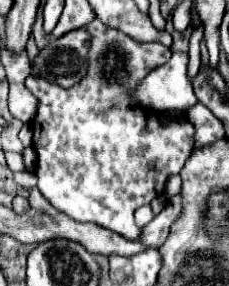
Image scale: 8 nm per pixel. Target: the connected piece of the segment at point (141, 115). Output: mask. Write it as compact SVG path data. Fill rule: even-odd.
M98 18L86 30L92 34L88 74L70 88L60 87L43 78L29 76L26 86L38 98L38 112L32 120L34 150L36 150L36 176L42 196L60 212L78 222L94 222L128 240L138 240L142 228L134 222L136 208L152 202L164 192L164 182L172 174L180 174L194 146L194 128L186 120L160 126L160 114L144 110L134 104L128 92L154 68L166 64L172 56L170 48L160 42L136 42L126 34L104 26Z

